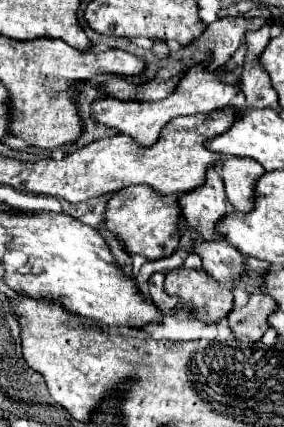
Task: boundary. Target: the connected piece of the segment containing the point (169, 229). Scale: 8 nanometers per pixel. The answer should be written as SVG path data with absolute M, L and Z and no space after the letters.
M132 185L128 189L122 189L120 193L112 195L112 199L106 205L106 225L112 233L116 233L128 253L142 255L144 259L160 259L172 255L182 239L182 231L178 227L178 219L182 215L182 207L178 203L178 195L174 197L172 203L164 201L164 195L154 191L148 185Z

